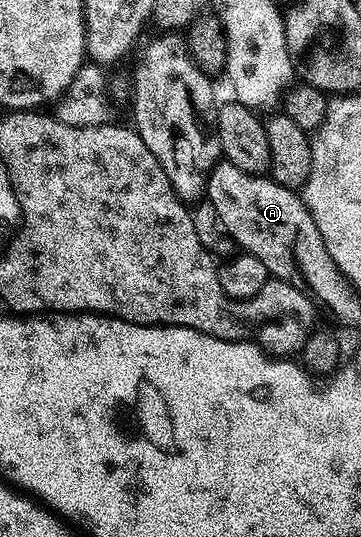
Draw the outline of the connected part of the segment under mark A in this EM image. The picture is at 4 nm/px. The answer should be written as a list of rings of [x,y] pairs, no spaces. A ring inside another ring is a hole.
[[[223,158],[208,173],[205,196],[213,210],[217,210],[223,228],[230,234],[232,241],[238,247],[240,244],[243,247],[240,249],[246,255],[256,256],[265,262],[268,273],[274,279],[289,282],[311,297],[312,301],[319,301],[315,284],[307,280],[307,268],[299,268],[299,256],[295,256],[295,244],[299,244],[297,234],[301,234],[303,224],[307,224],[307,228],[315,224],[298,191],[281,186],[266,175],[238,169]]]

